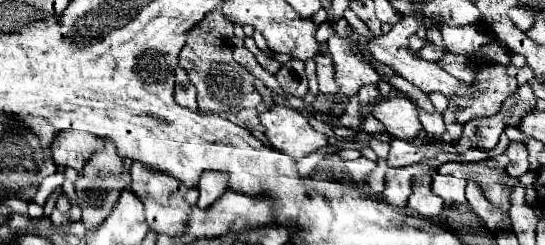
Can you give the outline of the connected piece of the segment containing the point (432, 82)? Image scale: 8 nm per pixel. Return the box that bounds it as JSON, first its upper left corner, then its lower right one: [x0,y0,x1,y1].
[367,16,479,99]

